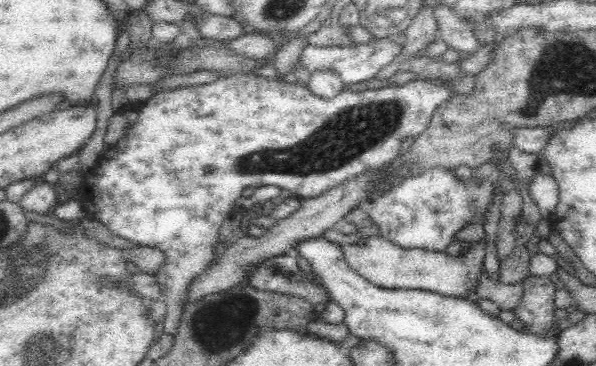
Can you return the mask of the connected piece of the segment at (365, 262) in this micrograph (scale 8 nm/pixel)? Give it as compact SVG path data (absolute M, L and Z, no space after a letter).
M363 236L356 243L342 246L342 251L349 268L365 278L367 283L379 288L421 289L445 296L464 298L468 290L475 292L484 269L485 247L485 242L472 243L466 253L454 257L446 251L405 249L381 236Z

